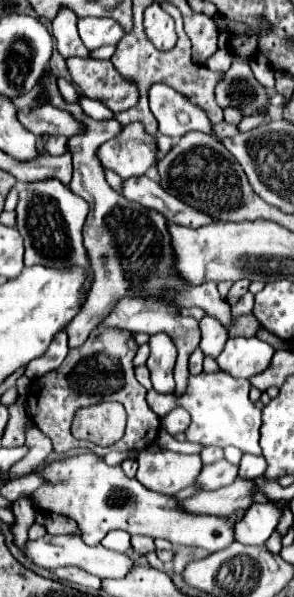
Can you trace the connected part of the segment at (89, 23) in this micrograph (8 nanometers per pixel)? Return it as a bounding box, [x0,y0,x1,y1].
[79,17,125,51]

